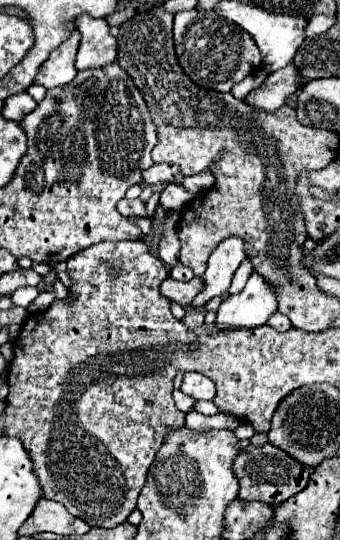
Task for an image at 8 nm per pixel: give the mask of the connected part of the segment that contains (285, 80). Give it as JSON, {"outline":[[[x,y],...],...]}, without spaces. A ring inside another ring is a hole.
{"outline":[[[287,64],[285,68],[269,74],[265,84],[259,90],[255,90],[251,96],[247,96],[245,102],[261,110],[277,110],[299,88],[303,88],[301,74],[295,64]]]}

